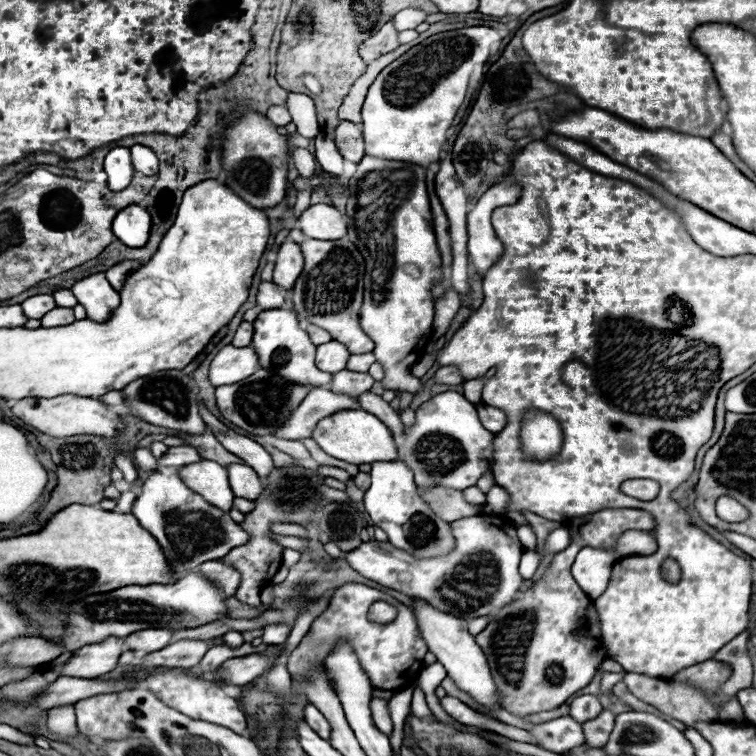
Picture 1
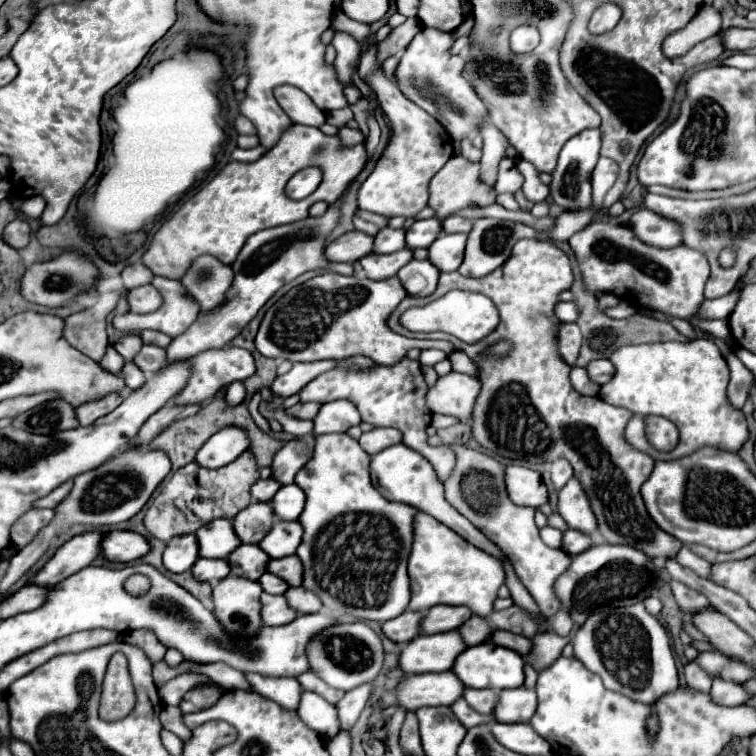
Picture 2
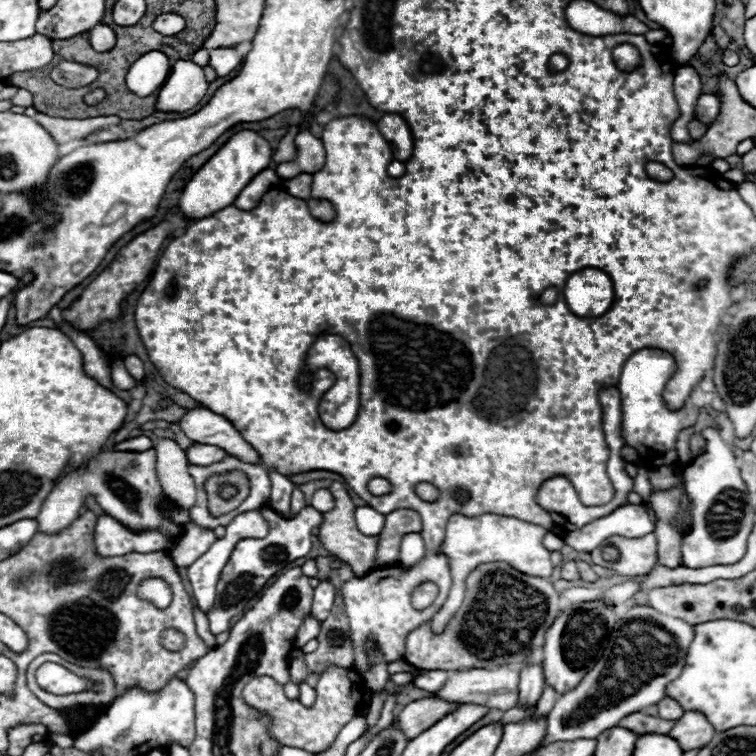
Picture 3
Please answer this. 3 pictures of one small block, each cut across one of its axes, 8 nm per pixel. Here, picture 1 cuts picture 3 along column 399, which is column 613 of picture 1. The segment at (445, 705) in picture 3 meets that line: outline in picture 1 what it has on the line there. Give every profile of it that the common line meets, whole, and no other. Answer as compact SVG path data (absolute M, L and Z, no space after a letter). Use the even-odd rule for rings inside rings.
M604 710L598 720L590 720L586 724L582 724L582 730L584 730L584 744L590 746L590 748L602 748L614 728L614 722L616 722L616 714L612 714L610 710Z

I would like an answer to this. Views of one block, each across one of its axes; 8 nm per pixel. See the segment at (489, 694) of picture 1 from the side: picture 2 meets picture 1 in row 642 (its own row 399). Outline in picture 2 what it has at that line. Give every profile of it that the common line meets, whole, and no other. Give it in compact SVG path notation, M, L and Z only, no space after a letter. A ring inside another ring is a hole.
M450 372L428 390L426 402L432 412L454 416L460 422L470 422L472 408L480 392L480 382L474 376Z

